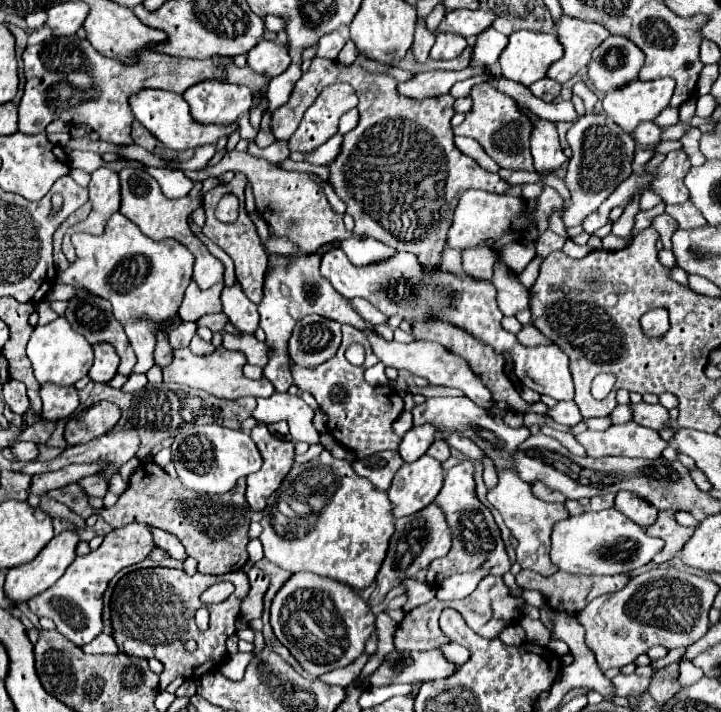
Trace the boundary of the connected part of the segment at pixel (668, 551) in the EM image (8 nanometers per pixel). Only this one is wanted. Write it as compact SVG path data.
M658 512L658 518L652 526L646 528L646 532L650 536L656 536L656 538L662 538L666 544L664 548L654 556L654 562L656 564L662 564L662 562L668 562L672 560L674 556L680 554L680 550L684 548L684 544L690 540L690 536L694 534L694 528L686 528L686 526L680 526L674 516L670 512Z

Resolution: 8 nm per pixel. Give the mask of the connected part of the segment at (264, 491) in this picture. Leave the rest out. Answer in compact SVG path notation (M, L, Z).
M264 424L252 428L252 440L258 446L264 464L246 478L246 500L252 510L264 510L268 496L280 486L294 464L294 442L278 440Z

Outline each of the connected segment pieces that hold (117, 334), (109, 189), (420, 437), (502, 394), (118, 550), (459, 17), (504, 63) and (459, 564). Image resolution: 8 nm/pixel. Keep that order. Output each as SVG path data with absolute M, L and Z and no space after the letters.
M82 290L78 292L80 294L68 302L68 310L66 310L66 320L70 322L72 330L82 334L90 344L110 342L120 357L118 374L130 376L137 362L136 354L130 348L122 324L114 320L112 314L108 314L108 310L112 310L110 302L90 296L88 292Z
M110 168L94 170L88 188L90 188L92 212L90 212L90 216L84 222L78 222L72 228L68 228L68 232L64 236L64 242L62 242L62 252L68 258L68 262L72 262L76 258L74 246L70 242L70 236L74 232L90 232L90 234L102 232L102 226L106 224L106 220L114 212L118 212L118 208L120 208L120 182L118 182L118 174L112 172Z
M422 424L422 426L414 426L410 428L400 442L400 456L404 462L414 462L418 460L422 454L426 454L426 450L430 448L430 444L434 442L436 430L432 424Z
M430 318L426 322L418 322L414 320L412 322L412 334L416 336L416 340L434 340L434 342L440 342L444 348L448 348L450 352L466 358L466 362L470 364L472 372L476 376L482 378L482 382L486 384L486 388L492 390L492 396L494 396L494 402L508 402L512 410L518 410L518 412L536 412L536 414L542 414L546 412L546 406L542 402L536 402L536 404L526 404L520 394L516 392L516 388L512 386L512 382L508 380L508 376L504 374L504 358L502 354L498 354L494 348L490 348L486 342L474 338L472 334L468 334L466 330L450 324L450 322L444 322L444 320L436 320L436 318Z
M130 524L112 530L98 550L92 550L86 556L76 556L76 560L66 568L64 576L42 594L30 598L28 606L36 616L52 618L58 632L64 634L76 646L90 644L98 634L102 634L102 598L108 588L108 582L122 568L146 560L154 548L154 536L146 524Z
M484 8L458 10L458 12L446 14L442 24L438 26L438 30L440 32L454 32L454 34L460 34L464 38L476 38L486 28L490 28L496 18L498 16L492 10L484 10Z
M518 30L508 36L508 44L500 54L502 76L522 86L530 86L546 76L546 70L562 58L562 44L554 34Z
M464 460L460 464L456 464L454 468L450 468L446 472L444 478L444 486L440 490L440 494L434 500L440 508L444 508L446 520L452 526L452 548L444 558L438 558L430 564L428 568L428 576L426 582L432 586L442 584L444 578L452 576L452 574L460 574L460 572L472 572L478 568L488 570L494 576L502 576L504 572L510 570L510 560L504 548L504 542L500 538L500 530L490 514L490 510L476 498L474 492L474 464L470 460Z

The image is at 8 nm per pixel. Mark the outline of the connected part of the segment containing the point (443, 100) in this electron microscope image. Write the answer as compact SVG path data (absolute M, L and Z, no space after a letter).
M314 58L310 68L296 82L290 100L284 106L270 112L270 132L275 139L289 140L297 130L306 110L320 94L320 90L334 82L350 82L360 98L358 104L360 122L346 136L346 142L342 144L338 158L328 166L334 192L344 200L348 208L346 214L350 214L356 220L354 232L358 236L376 238L398 252L400 250L412 252L424 268L430 270L440 268L440 258L446 246L448 228L452 226L452 214L462 192L470 188L480 188L486 192L504 194L510 190L510 184L506 184L498 174L490 174L484 168L480 168L472 158L460 154L458 148L454 146L454 134L450 128L450 120L454 116L454 98L450 94L424 98L424 100L406 98L398 94L398 82L390 74L368 72L356 64L344 66L340 62L332 62L326 58Z

